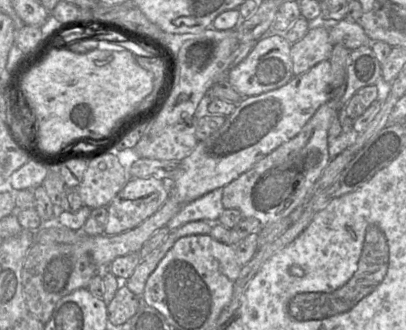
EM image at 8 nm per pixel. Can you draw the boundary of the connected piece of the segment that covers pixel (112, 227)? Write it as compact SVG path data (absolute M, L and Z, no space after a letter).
M129 179L107 206L104 235L117 235L137 227L157 212L169 197L170 184L163 179Z

